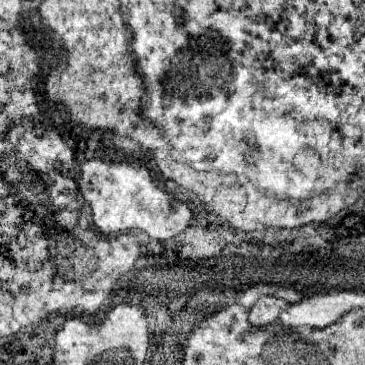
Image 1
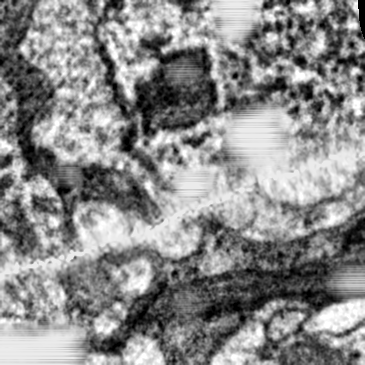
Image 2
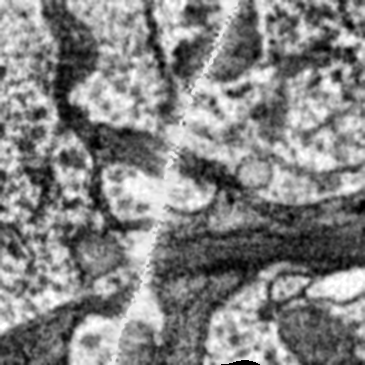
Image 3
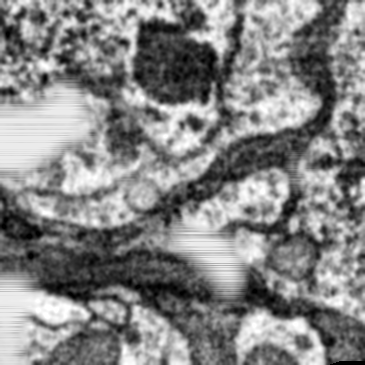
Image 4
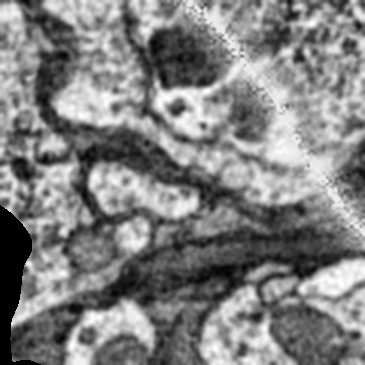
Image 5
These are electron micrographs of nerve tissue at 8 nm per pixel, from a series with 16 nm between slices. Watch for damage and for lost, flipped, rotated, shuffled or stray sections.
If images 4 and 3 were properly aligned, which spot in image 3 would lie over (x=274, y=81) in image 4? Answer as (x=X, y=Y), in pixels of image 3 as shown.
(x=115, y=78)

